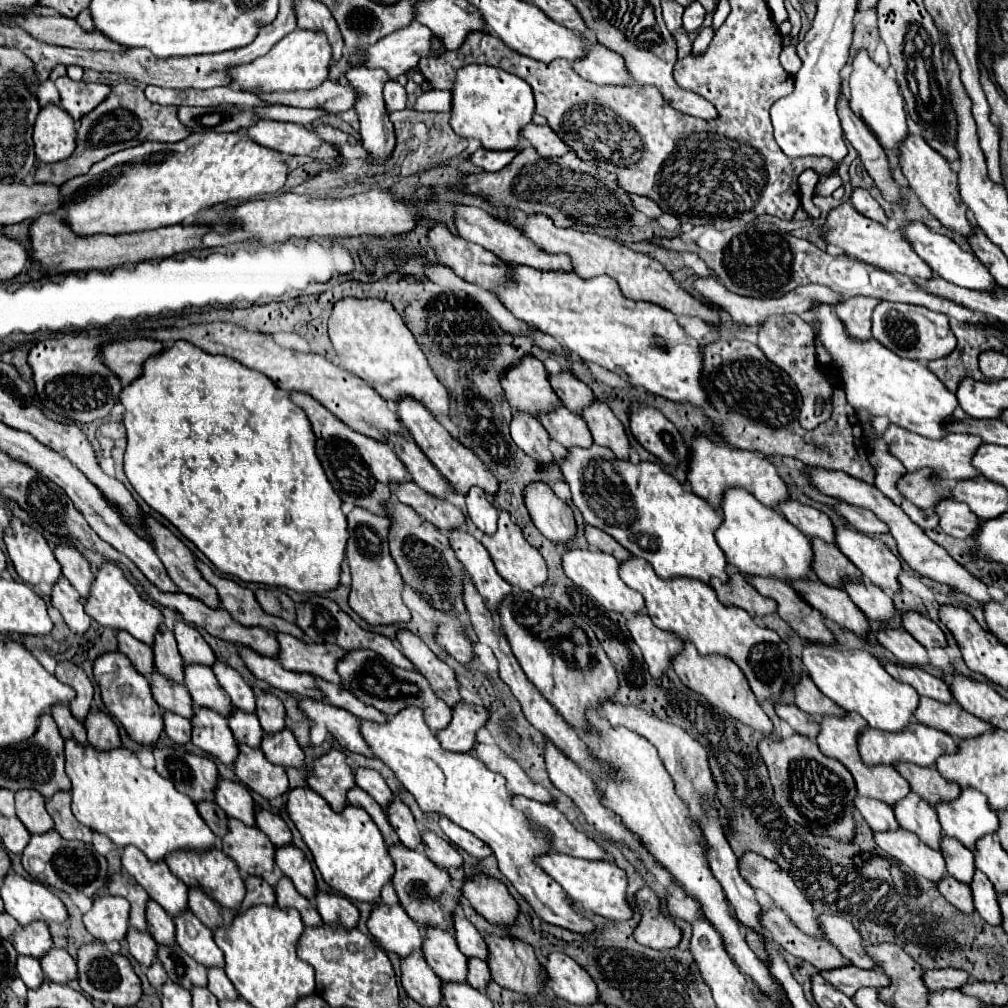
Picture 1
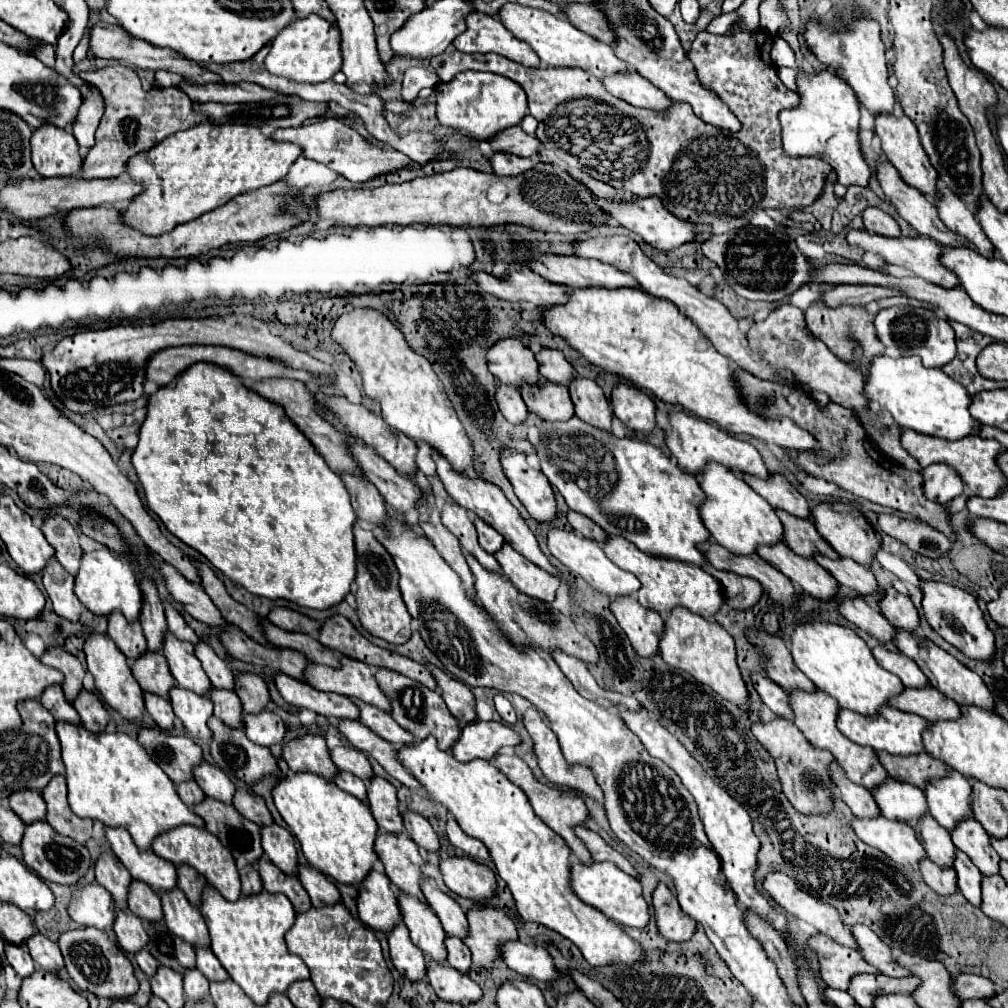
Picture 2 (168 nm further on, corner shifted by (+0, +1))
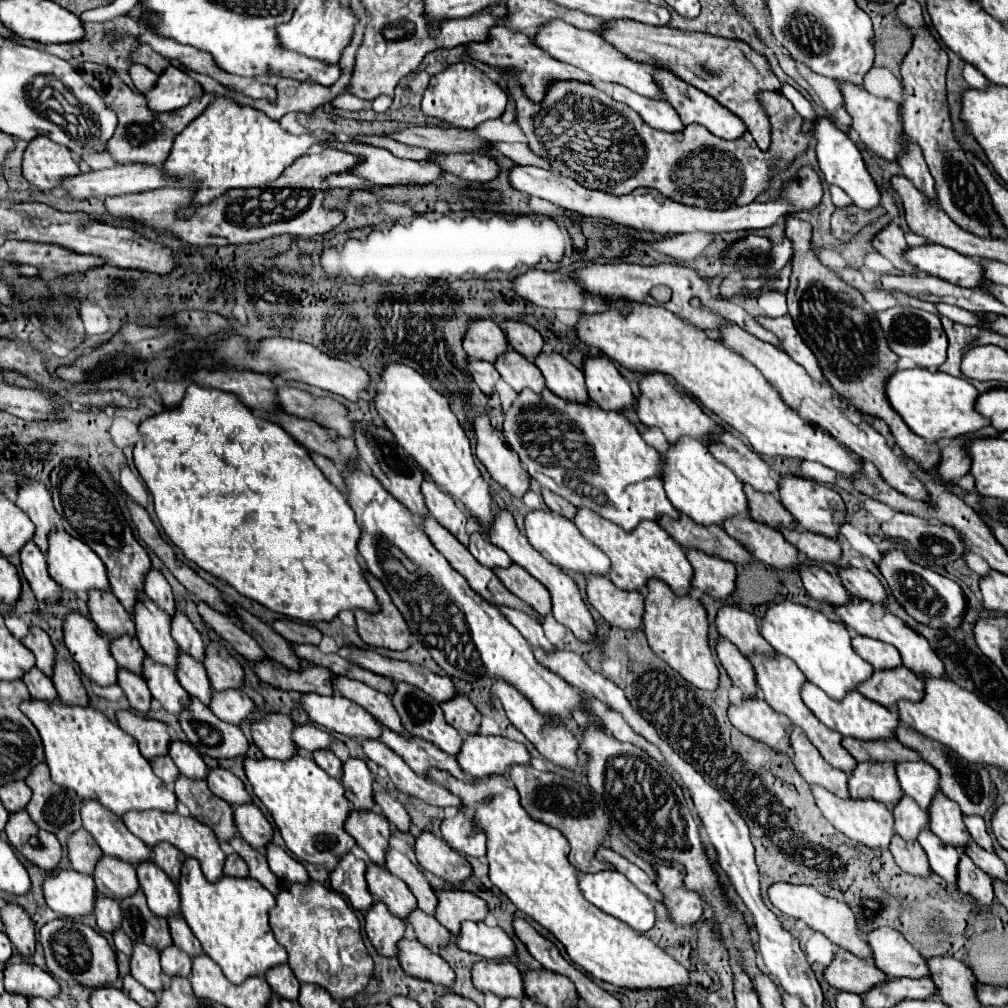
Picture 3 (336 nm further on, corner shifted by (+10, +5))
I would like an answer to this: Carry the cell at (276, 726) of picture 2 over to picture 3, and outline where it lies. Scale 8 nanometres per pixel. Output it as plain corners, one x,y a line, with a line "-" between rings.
229,688
229,690
221,690
221,692
213,690
209,708
217,718
237,726
239,722
243,722
251,714
255,704
251,702
251,698
243,690

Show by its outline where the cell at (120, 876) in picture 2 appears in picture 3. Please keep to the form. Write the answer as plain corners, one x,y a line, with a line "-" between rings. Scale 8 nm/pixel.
79,828
77,832
73,832
73,836
69,836
67,854
69,854
73,870
83,874
91,874
95,870
97,860
103,856
101,848
93,840
93,836
85,832
85,828

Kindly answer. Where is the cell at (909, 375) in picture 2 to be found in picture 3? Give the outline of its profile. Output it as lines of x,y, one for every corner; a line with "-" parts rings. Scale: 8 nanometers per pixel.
927,368
897,370
887,380
887,396
891,406
903,416
905,424
921,438
943,444
945,440
977,432
991,422
975,410
979,398
977,388
965,378
953,378
945,372
931,372

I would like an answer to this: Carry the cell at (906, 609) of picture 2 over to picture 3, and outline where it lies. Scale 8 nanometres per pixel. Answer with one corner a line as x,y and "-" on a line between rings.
837,566
837,574
849,594
869,602
885,602
887,592
881,586
879,578
875,578
871,572
863,568
855,568
855,566
845,566
845,568

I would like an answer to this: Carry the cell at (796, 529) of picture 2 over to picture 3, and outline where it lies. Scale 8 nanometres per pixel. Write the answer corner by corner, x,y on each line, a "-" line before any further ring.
749,484
743,486
747,504
749,504
749,516
761,524
769,524
773,528
779,528
785,524
787,528
795,526
793,516
783,508
783,504
773,494
757,492
755,488
749,488

